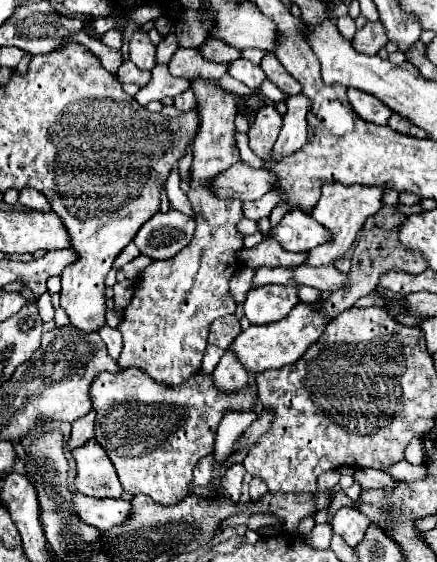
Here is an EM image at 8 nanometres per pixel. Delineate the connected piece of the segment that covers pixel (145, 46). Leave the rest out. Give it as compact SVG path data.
M141 32L133 34L133 40L129 44L129 58L137 64L137 68L153 70L157 64L155 52L157 52L157 48L153 46L153 42L149 40L147 34L141 34Z

